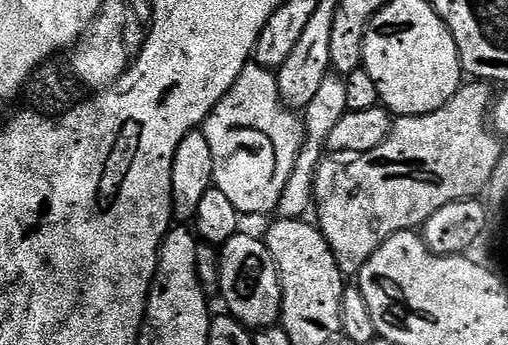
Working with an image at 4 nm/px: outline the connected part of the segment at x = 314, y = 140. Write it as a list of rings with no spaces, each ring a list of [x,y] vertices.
[[[330,72],[323,78],[318,93],[311,98],[311,102],[303,109],[303,123],[305,125],[305,141],[301,144],[295,166],[292,168],[291,177],[284,186],[283,195],[277,203],[276,215],[280,219],[300,219],[312,207],[314,175],[325,156],[325,142],[331,134],[331,129],[339,122],[340,118],[348,112],[347,90],[344,79],[336,73]]]

